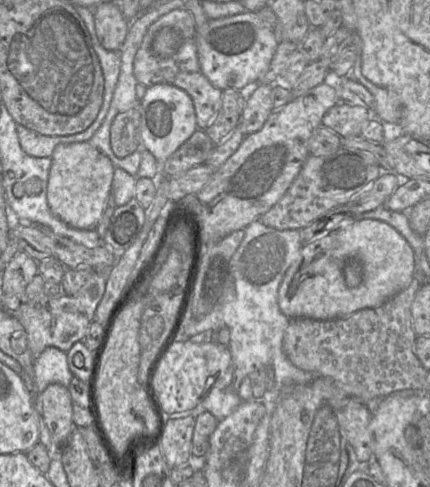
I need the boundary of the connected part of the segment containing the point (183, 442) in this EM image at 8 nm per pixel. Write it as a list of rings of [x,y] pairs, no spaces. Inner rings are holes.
[[[192,416],[164,420],[159,444],[170,468],[188,465],[194,427],[195,418]]]

